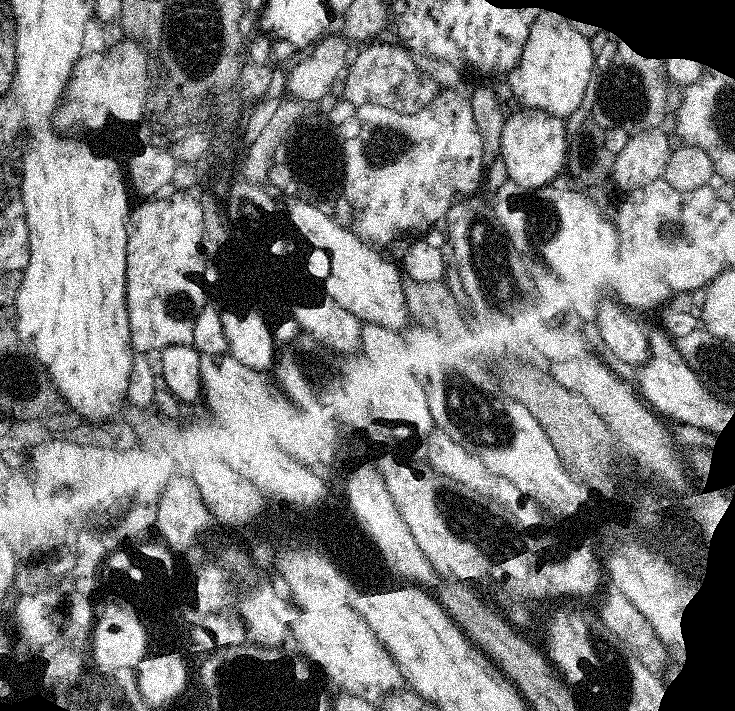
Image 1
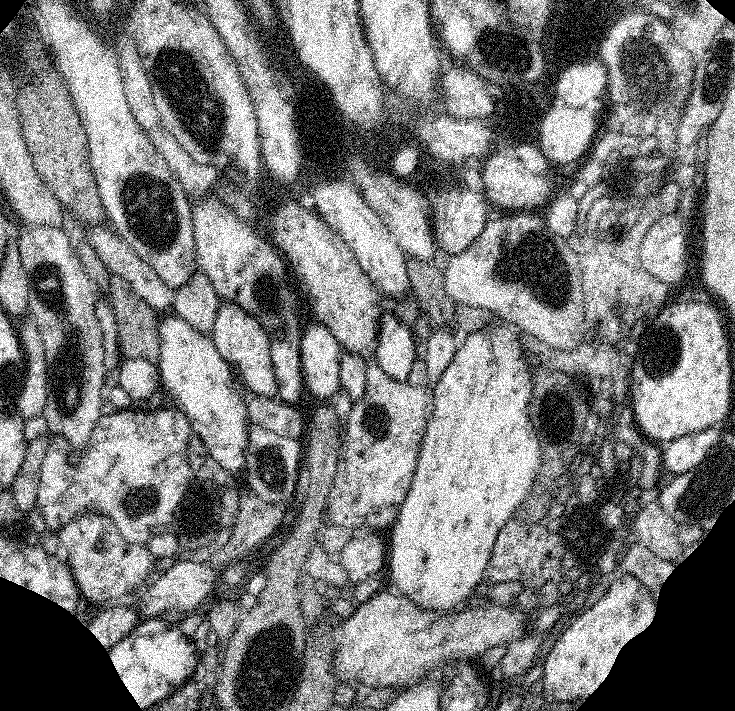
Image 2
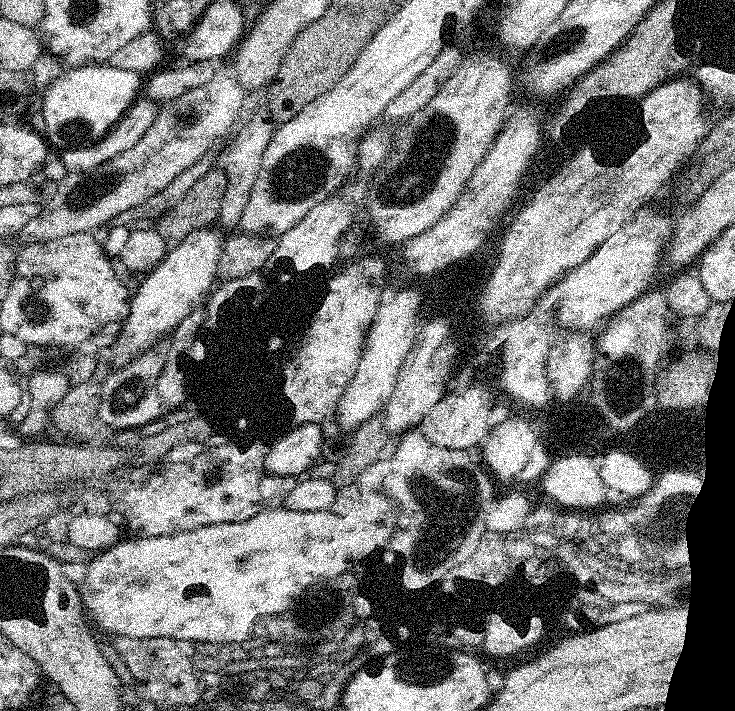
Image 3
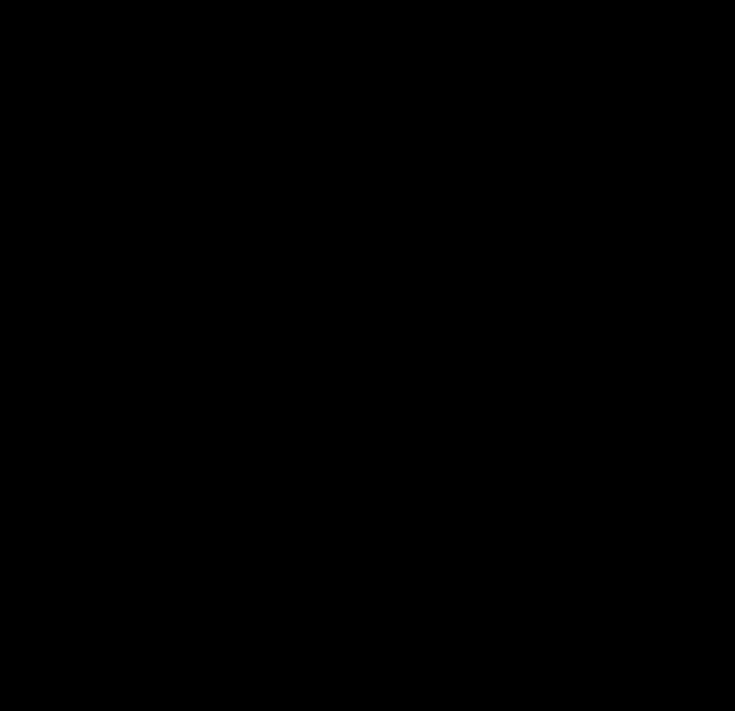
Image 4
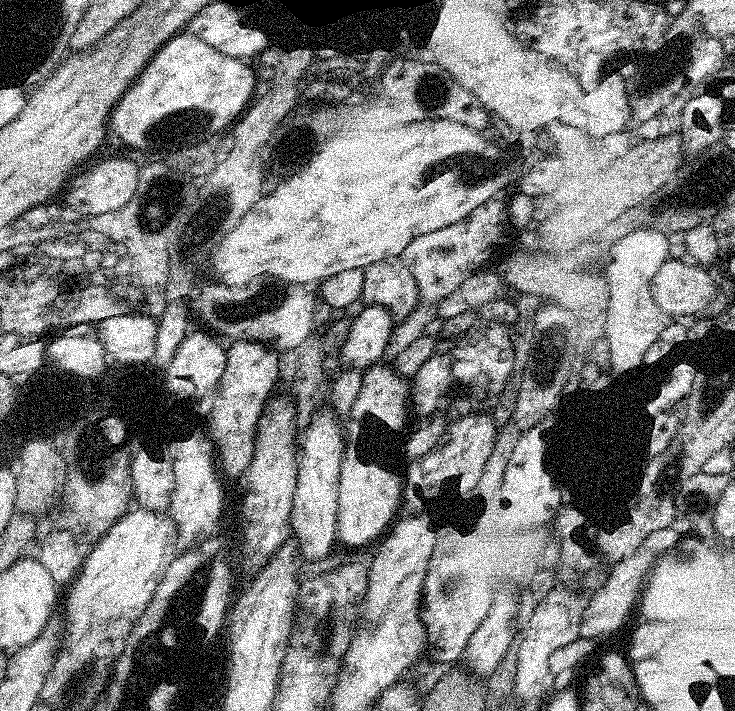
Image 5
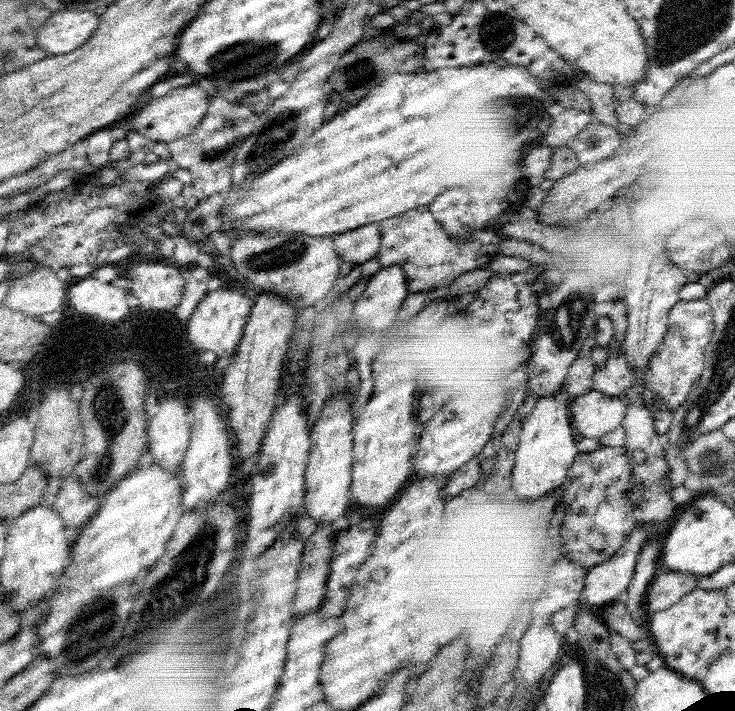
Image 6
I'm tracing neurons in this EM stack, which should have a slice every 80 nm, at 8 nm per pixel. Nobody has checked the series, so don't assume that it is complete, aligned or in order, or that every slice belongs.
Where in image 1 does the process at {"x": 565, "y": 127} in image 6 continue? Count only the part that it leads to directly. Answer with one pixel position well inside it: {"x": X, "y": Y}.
{"x": 152, "y": 167}

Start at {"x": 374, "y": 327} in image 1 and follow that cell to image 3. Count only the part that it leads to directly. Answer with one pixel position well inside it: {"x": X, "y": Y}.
{"x": 241, "y": 253}

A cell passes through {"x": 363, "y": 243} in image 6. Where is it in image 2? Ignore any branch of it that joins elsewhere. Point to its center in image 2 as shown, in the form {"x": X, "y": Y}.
{"x": 441, "y": 350}

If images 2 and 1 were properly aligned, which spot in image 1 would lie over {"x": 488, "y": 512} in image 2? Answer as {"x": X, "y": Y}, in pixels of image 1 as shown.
{"x": 45, "y": 262}

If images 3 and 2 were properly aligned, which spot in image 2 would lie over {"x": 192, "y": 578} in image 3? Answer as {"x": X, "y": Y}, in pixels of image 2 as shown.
{"x": 457, "y": 485}

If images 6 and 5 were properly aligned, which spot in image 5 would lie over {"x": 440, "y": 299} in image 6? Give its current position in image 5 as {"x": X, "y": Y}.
{"x": 418, "y": 347}

